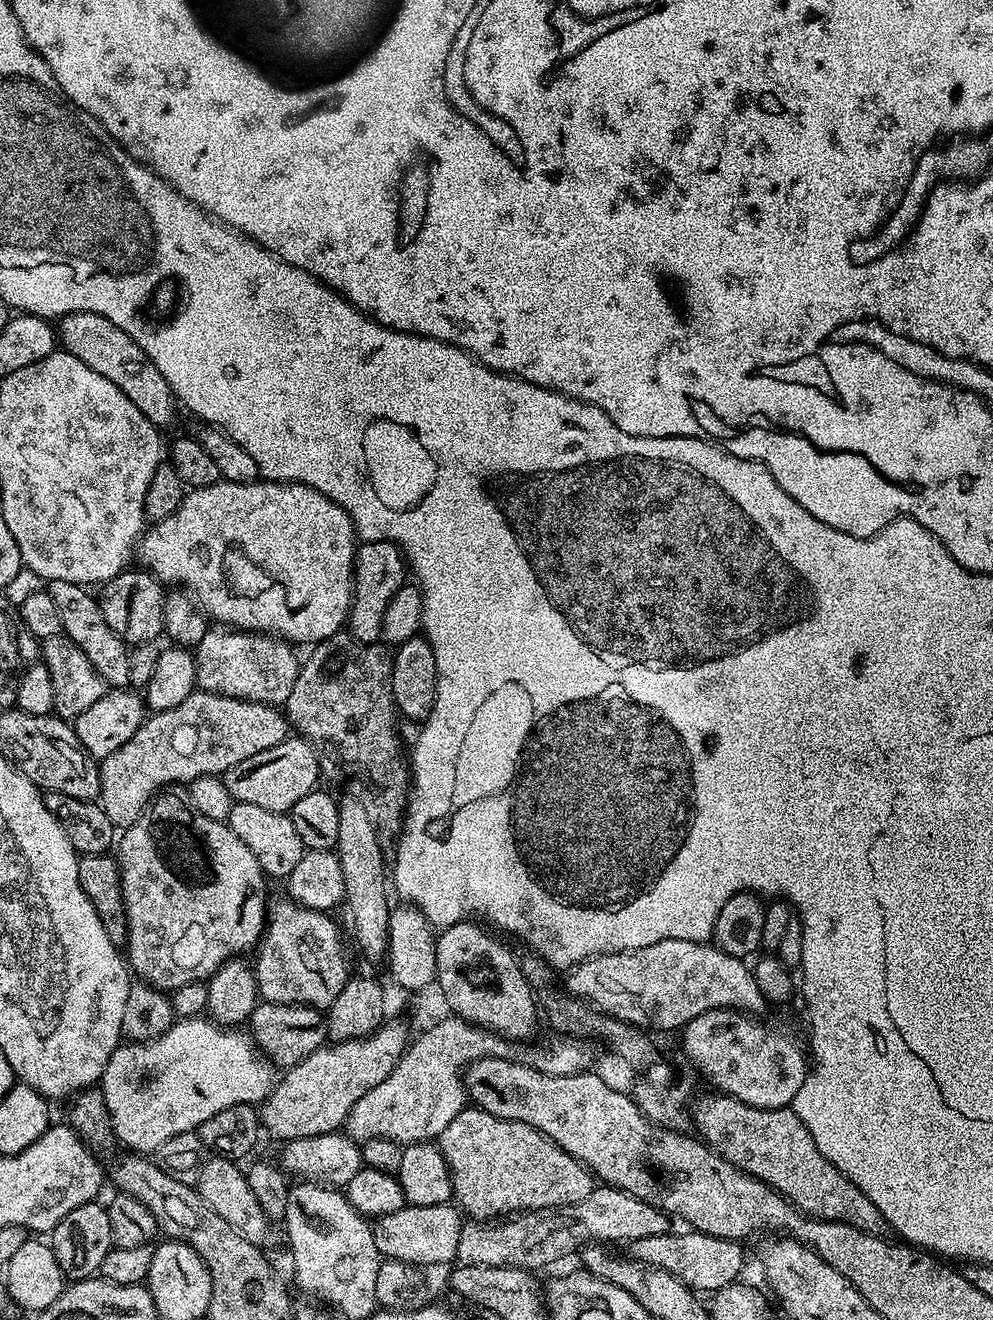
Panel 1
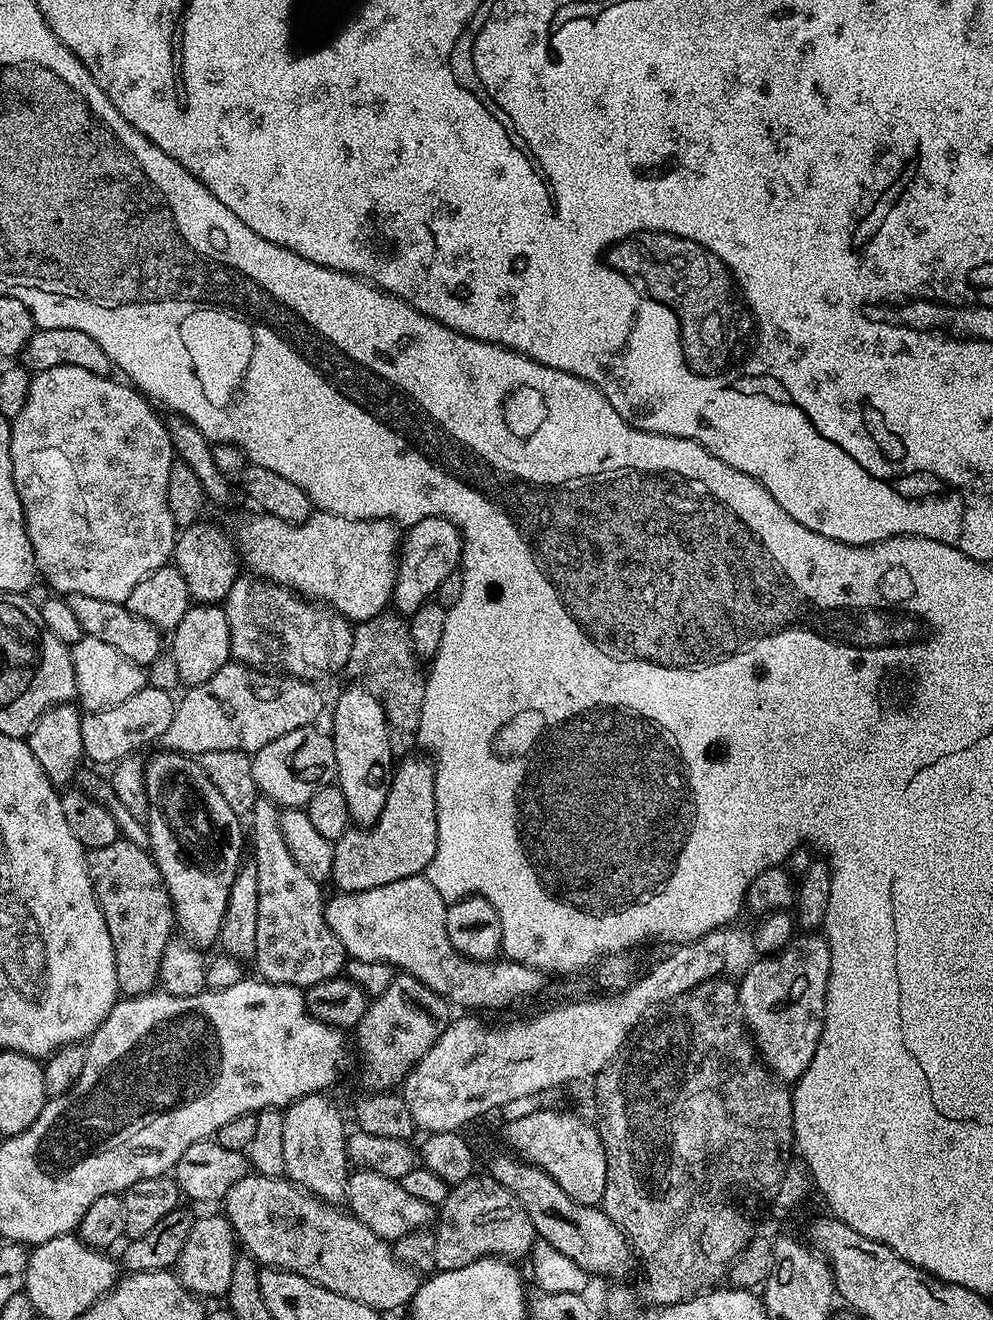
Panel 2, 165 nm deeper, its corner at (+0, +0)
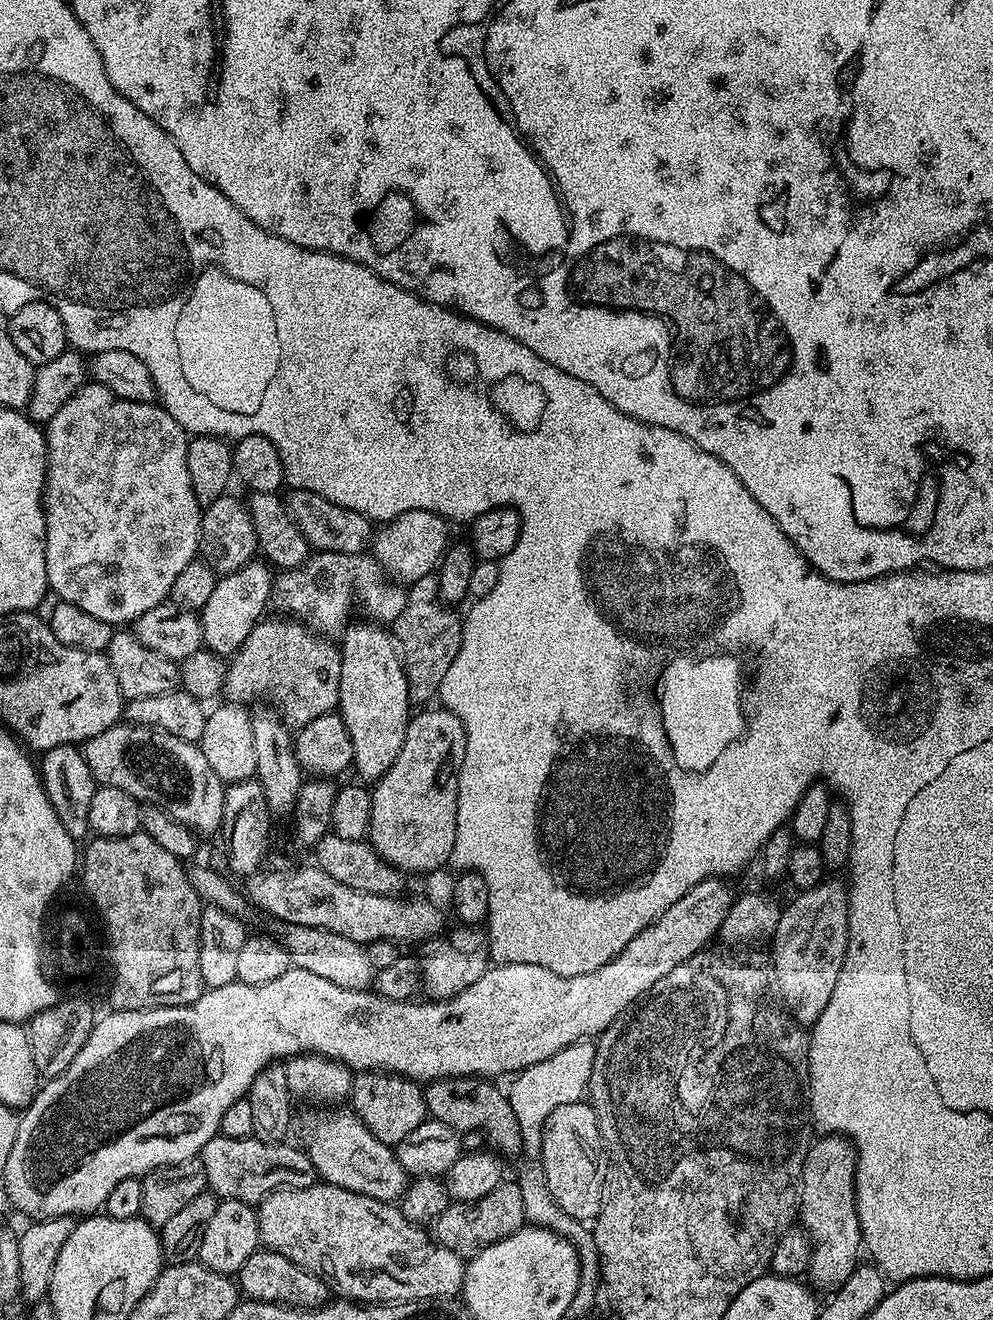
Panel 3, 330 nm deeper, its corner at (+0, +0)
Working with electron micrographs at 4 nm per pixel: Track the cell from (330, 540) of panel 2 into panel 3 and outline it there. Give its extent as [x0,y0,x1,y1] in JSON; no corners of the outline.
[370,510,449,586]

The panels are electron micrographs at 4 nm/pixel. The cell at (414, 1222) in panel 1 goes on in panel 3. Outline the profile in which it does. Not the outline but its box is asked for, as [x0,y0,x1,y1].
[306,1106,410,1202]

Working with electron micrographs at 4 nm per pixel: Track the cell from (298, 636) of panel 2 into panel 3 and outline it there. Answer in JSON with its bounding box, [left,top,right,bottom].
[270,551,408,634]

